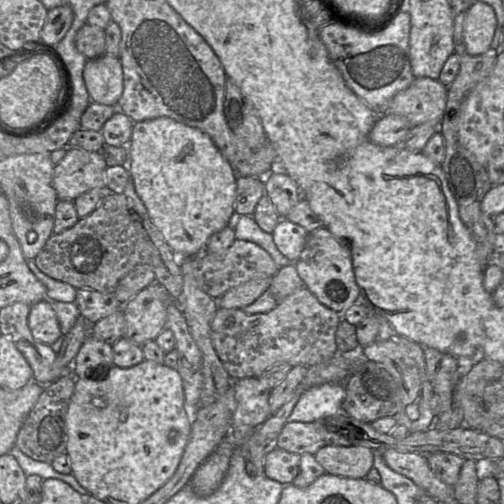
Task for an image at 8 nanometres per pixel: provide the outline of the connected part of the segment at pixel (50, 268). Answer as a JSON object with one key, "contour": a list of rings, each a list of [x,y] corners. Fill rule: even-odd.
{"contour":[[[105,192],[97,208],[87,217],[60,234],[52,234],[34,259],[37,267],[47,276],[66,282],[76,289],[95,290],[104,294],[112,294],[119,282],[137,265],[152,266],[152,246],[140,234],[128,208],[125,195]]]}

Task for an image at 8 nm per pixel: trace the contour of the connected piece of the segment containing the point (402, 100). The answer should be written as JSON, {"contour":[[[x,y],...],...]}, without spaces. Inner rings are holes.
{"contour":[[[415,78],[408,88],[392,99],[386,114],[404,116],[411,127],[425,123],[440,126],[447,96],[448,87],[438,79]]]}

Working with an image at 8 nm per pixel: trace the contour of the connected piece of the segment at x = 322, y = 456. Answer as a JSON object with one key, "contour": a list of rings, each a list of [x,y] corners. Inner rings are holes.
{"contour":[[[325,446],[314,455],[327,474],[365,478],[373,467],[373,450],[366,446]]]}

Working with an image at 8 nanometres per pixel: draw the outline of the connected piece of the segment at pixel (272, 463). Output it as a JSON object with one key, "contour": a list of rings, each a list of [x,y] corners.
{"contour":[[[272,446],[264,457],[264,475],[283,485],[293,484],[300,468],[299,454]]]}

